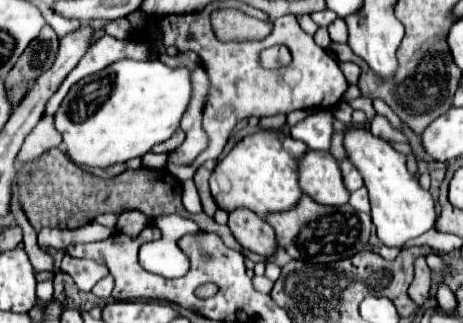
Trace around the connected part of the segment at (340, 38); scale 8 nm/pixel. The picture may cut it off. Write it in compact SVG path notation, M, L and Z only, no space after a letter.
M335 19L331 25L329 25L329 35L333 39L333 43L347 43L347 27L345 27L345 21L343 19Z

